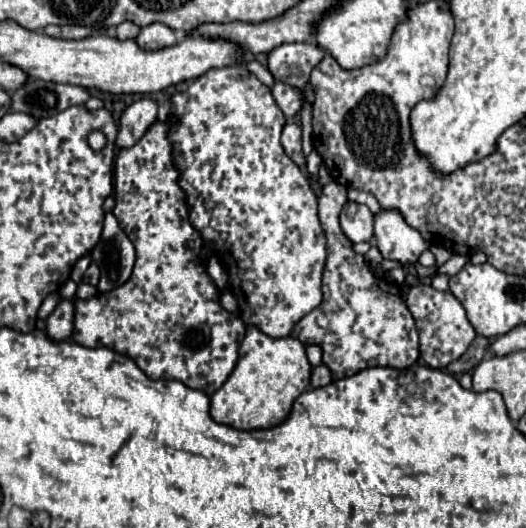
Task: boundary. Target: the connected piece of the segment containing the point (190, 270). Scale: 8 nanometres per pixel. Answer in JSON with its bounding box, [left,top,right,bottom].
[73,123,245,395]

